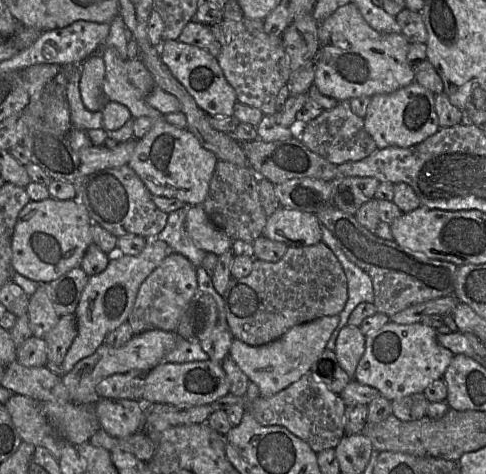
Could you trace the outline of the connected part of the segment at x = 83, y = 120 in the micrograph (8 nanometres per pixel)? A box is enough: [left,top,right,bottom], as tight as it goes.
[61,66,103,130]

